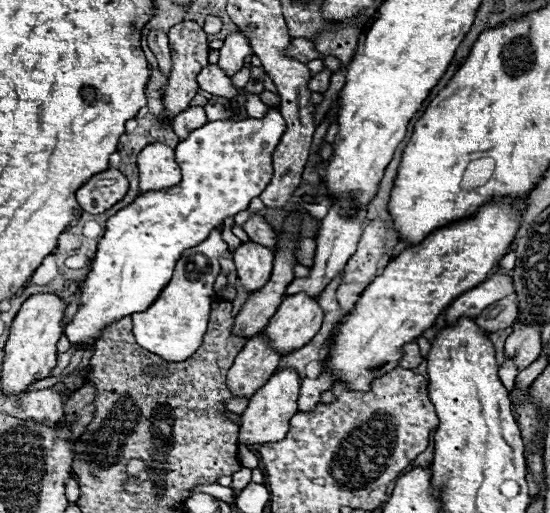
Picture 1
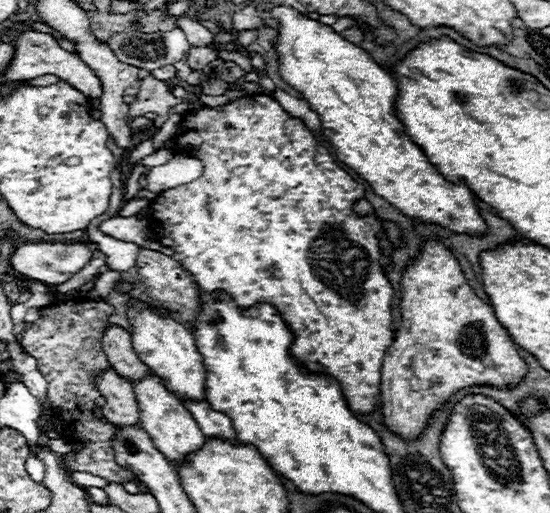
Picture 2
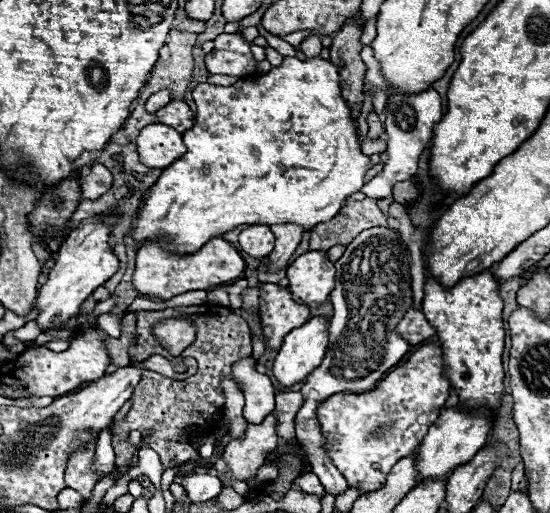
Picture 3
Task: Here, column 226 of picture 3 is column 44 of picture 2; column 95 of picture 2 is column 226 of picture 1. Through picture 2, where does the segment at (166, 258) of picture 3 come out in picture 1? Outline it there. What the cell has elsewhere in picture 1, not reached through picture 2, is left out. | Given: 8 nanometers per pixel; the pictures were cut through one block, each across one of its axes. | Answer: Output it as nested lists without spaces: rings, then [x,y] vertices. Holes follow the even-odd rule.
[[[212,230],[210,236],[194,246],[184,250],[182,258],[176,262],[176,270],[172,280],[166,284],[166,288],[160,292],[160,296],[154,300],[154,304],[140,314],[132,314],[134,320],[134,338],[136,342],[146,348],[152,354],[162,356],[168,362],[182,362],[188,360],[202,344],[202,336],[206,332],[210,306],[214,300],[214,280],[220,274],[220,262],[218,258],[226,256],[228,244],[222,240],[220,230]],[[202,254],[206,258],[206,268],[198,270],[194,264],[194,256]]]

